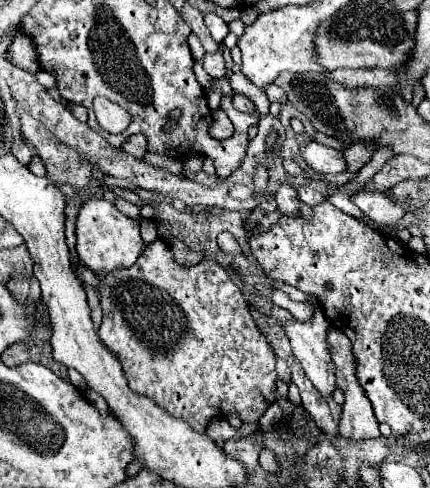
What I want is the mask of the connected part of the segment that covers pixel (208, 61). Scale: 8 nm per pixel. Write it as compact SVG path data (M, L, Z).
M221 51L219 53L205 53L203 57L203 69L213 77L213 79L219 79L219 77L225 77L225 61L223 61L223 55Z

